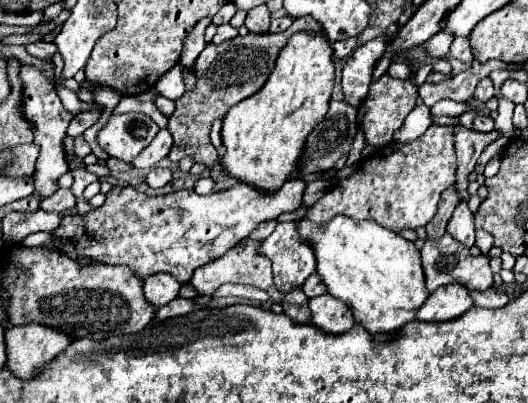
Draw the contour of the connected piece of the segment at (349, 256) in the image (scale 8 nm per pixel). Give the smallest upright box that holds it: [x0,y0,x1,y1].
[295,214,429,338]

